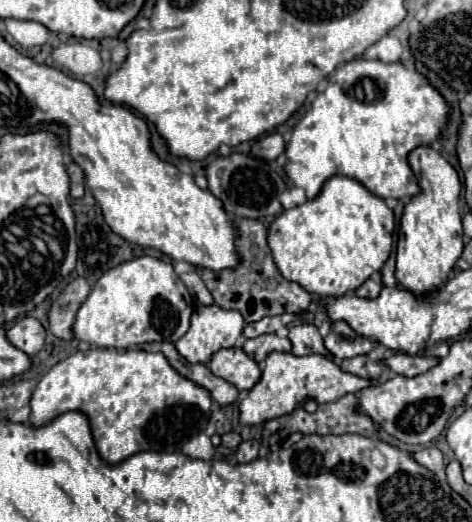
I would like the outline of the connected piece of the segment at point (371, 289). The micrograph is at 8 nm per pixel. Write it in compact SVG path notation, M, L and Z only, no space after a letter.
M372 276L372 278L368 278L368 280L356 290L356 296L360 296L360 298L376 298L376 296L380 294L380 290L382 290L382 282L378 280L378 276Z

